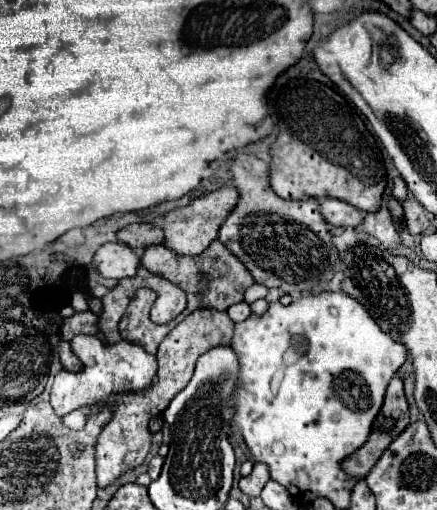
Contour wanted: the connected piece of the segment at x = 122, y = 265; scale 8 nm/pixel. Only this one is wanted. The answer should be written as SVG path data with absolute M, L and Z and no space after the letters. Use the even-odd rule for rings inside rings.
M122 242L104 244L94 256L94 268L104 278L132 278L140 268L140 256Z

